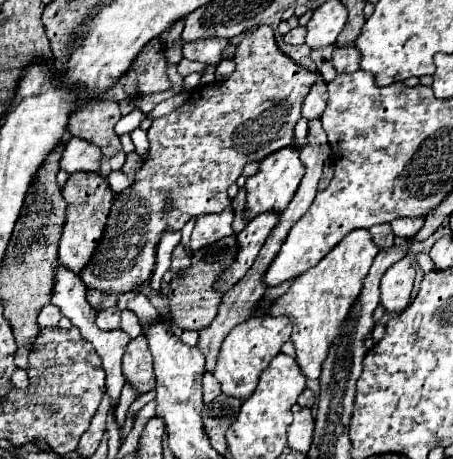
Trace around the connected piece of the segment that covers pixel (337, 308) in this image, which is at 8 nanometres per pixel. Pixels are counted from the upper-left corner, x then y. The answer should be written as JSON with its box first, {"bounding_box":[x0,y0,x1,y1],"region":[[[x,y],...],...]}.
{"bounding_box":[269,230,379,380],"region":[[[355,230],[347,234],[347,238],[343,238],[323,260],[319,260],[319,264],[303,272],[291,284],[291,288],[275,300],[269,314],[287,312],[287,316],[291,318],[293,322],[291,342],[295,344],[295,360],[299,364],[299,370],[303,370],[301,374],[305,378],[317,380],[321,376],[323,362],[329,354],[331,342],[339,334],[341,324],[347,318],[355,298],[361,294],[363,280],[377,252],[379,250],[371,240],[369,230]]]}

